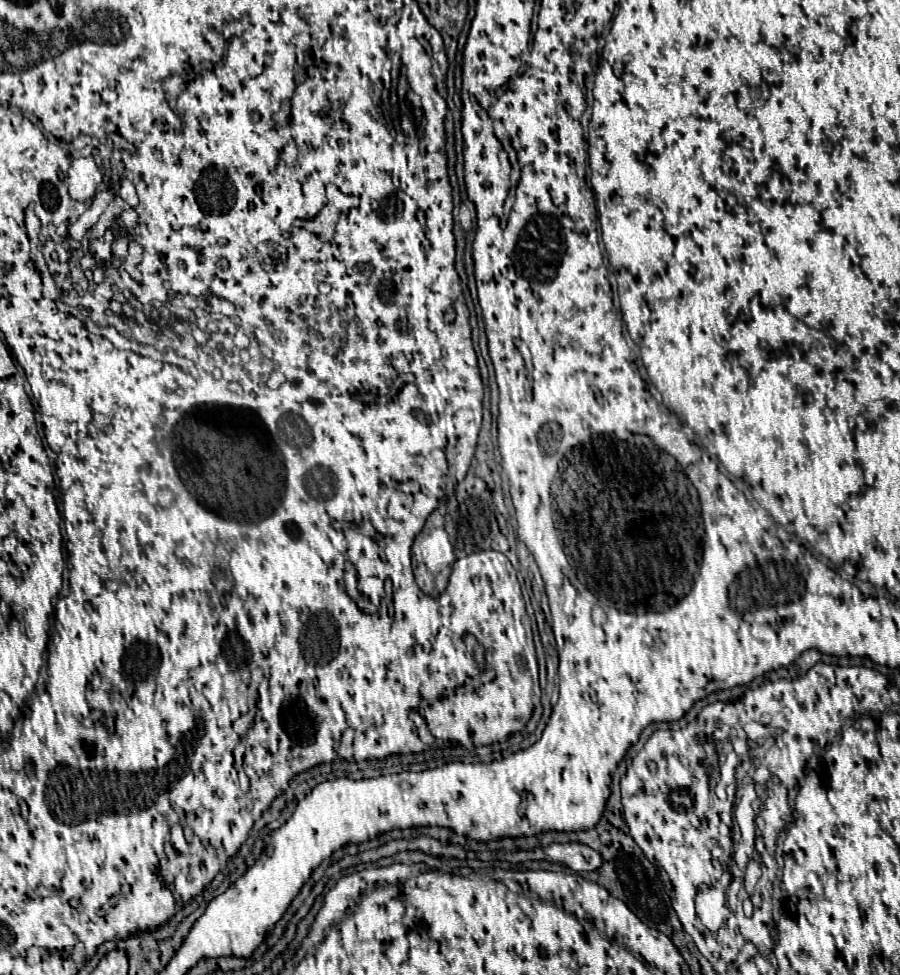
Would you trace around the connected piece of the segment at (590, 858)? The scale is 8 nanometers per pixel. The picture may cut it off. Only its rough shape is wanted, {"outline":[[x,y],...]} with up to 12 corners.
{"outline":[[552,844],[544,848],[552,862],[570,870],[592,872],[602,856],[586,844]]}

